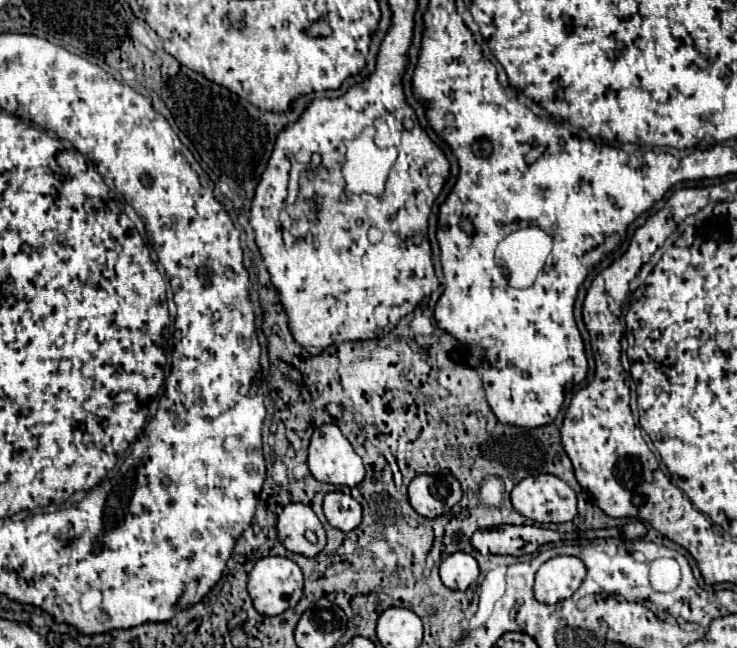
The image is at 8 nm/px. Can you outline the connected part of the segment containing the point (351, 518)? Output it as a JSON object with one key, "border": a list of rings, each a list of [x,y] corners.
{"border":[[[343,491],[325,495],[323,513],[327,521],[339,531],[351,531],[361,523],[361,505]]]}

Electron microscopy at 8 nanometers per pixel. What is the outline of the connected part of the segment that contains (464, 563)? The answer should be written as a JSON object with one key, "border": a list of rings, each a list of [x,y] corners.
{"border":[[[453,553],[441,563],[441,581],[453,591],[469,589],[479,577],[477,561],[467,553]]]}

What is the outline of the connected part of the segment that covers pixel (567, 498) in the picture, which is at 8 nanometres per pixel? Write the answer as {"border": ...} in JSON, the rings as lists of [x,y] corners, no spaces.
{"border":[[[555,475],[527,477],[511,491],[519,515],[537,523],[567,523],[577,515],[575,491]]]}

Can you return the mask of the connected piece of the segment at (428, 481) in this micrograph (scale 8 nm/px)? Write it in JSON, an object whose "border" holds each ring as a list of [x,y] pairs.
{"border":[[[417,475],[409,483],[409,503],[423,517],[447,513],[461,495],[461,485],[451,475]]]}

